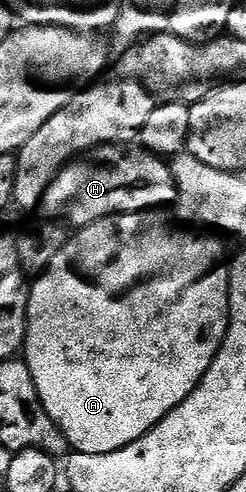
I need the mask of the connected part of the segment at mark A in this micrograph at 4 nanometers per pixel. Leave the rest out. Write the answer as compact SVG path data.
M154 209L131 211L128 215L108 215L91 225L74 230L55 261L51 261L48 269L36 276L29 287L23 358L31 369L31 377L35 381L39 401L43 401L43 409L47 409L51 421L55 421L74 452L82 451L92 455L115 453L139 441L152 427L159 425L163 417L170 415L178 405L187 401L187 397L191 397L193 390L203 381L207 369L211 369L211 361L215 361L225 340L229 328L230 264L227 262L227 251L221 248L222 240L216 234L204 230L192 231L189 227L180 227L165 213L164 210Z

